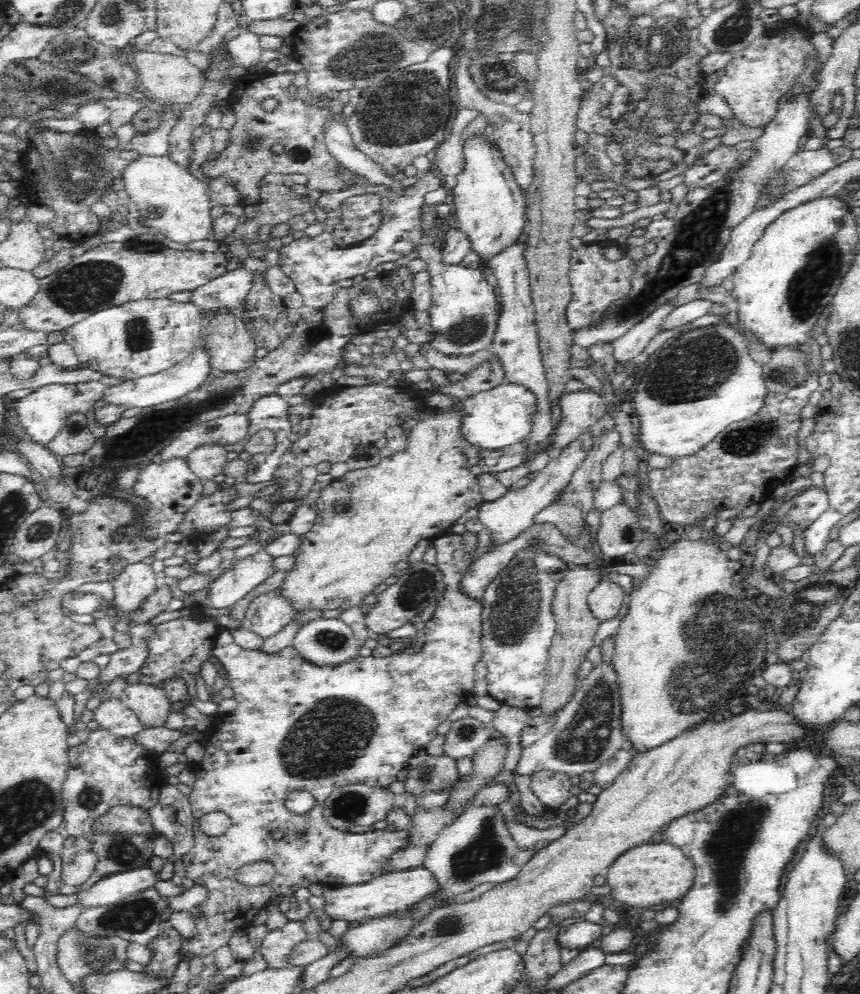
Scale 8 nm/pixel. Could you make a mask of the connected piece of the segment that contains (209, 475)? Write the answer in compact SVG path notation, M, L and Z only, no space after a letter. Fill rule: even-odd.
M204 444L187 456L188 464L195 476L206 482L222 475L224 465L228 462L227 452L220 444Z

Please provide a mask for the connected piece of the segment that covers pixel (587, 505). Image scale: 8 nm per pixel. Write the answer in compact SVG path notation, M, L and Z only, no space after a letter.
M608 428L604 432L594 437L594 442L590 452L586 454L586 458L582 460L582 464L578 466L576 472L571 476L570 482L563 488L560 493L560 502L558 504L550 504L546 508L543 508L534 515L533 521L536 524L542 523L554 523L558 525L558 529L562 531L564 536L577 535L579 533L579 526L581 522L586 518L587 513L593 508L593 496L598 485L603 481L602 464L612 452L616 452L620 448L620 440L622 440L622 434L615 430L615 428Z

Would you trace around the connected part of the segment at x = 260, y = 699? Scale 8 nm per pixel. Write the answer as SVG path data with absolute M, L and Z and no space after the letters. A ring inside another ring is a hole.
M447 531L432 539L431 542L436 548L436 566L442 571L445 582L445 591L438 599L436 610L434 610L434 616L432 616L430 621L426 623L424 629L426 644L424 644L417 653L408 654L401 651L392 656L386 656L386 658L374 658L372 655L364 658L361 655L358 655L354 660L346 660L346 662L342 662L342 664L334 664L334 666L319 666L318 664L313 664L306 658L302 657L292 645L274 653L266 653L265 650L260 649L247 650L246 648L242 648L242 646L234 643L233 633L230 629L220 632L211 655L218 658L220 663L224 666L228 676L228 685L230 685L231 689L230 695L236 699L238 704L236 708L229 713L224 715L217 714L211 727L201 739L202 746L206 750L203 759L200 763L191 765L191 770L196 773L196 775L193 786L191 786L192 791L188 797L194 817L193 831L195 840L192 850L186 854L186 858L184 858L182 862L186 868L186 878L191 879L196 885L208 887L210 895L204 903L189 910L191 917L194 919L194 927L196 930L191 938L184 940L186 944L182 946L182 958L186 958L186 960L189 961L196 957L202 958L213 954L216 949L228 945L231 932L235 928L249 926L260 909L268 906L266 902L268 902L270 896L276 898L279 895L283 895L285 898L290 898L298 888L308 888L308 885L311 882L350 886L364 884L366 881L372 880L378 875L382 875L379 868L383 863L383 860L388 858L397 848L400 848L405 843L407 834L409 833L407 832L407 829L396 831L375 829L365 833L340 832L333 826L330 826L329 822L325 821L325 818L323 817L323 805L325 804L326 797L341 786L348 786L348 784L365 784L372 788L387 788L392 782L396 782L398 772L400 772L402 768L410 767L414 761L418 760L418 757L421 756L426 749L426 744L430 744L430 742L438 736L438 731L436 731L438 724L442 724L442 722L448 718L450 712L452 712L460 702L467 701L467 698L473 696L474 684L476 684L476 672L474 671L474 666L482 660L480 635L483 630L483 606L480 599L476 599L476 597L468 595L466 591L462 591L460 582L462 582L462 578L466 576L466 572L468 572L468 570L472 568L472 564L474 564L474 552L478 550L478 536L477 534L474 534L474 532L469 531L464 532L464 534L455 534ZM295 790L308 791L316 797L316 803L310 812L306 812L306 814L294 814L285 807L284 799L286 798L286 795ZM210 812L225 812L230 816L231 825L226 834L223 834L222 836L208 836L202 831L202 827L200 827L200 818L205 814L210 814ZM275 828L282 830L285 833L285 837L278 840L272 838L271 835ZM260 861L271 862L274 865L275 875L272 877L270 883L252 886L246 885L236 879L236 872L238 872L242 866Z

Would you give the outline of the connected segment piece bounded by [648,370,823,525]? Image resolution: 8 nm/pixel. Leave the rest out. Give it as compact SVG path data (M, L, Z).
M820 370L811 373L798 388L790 392L768 392L762 410L738 423L730 424L716 435L706 446L686 456L675 456L668 468L649 468L648 488L658 504L659 516L664 523L690 524L698 517L712 514L712 511L744 508L752 504L762 504L770 497L774 489L785 482L798 466L798 433L803 416L801 410L809 404L810 394L817 390Z

